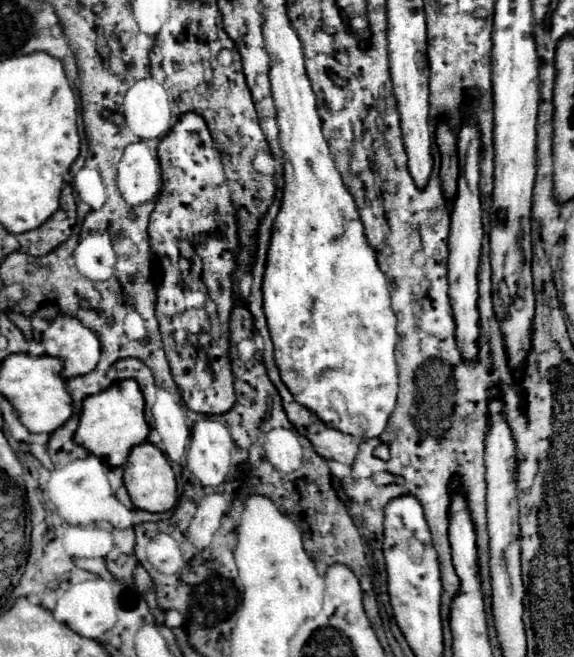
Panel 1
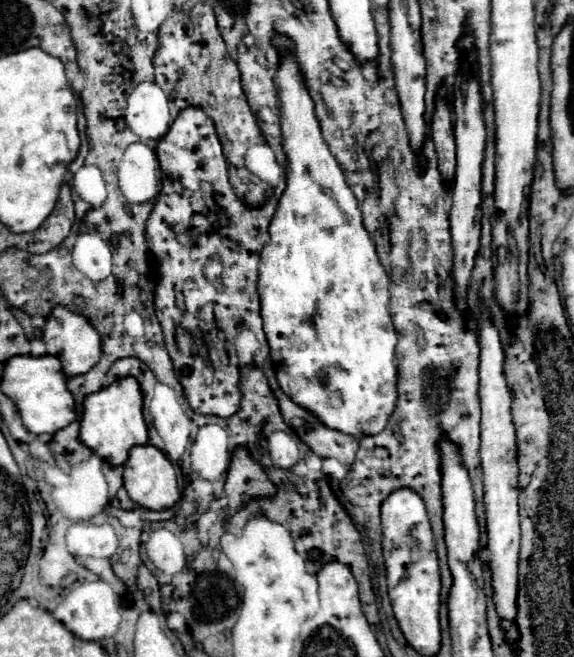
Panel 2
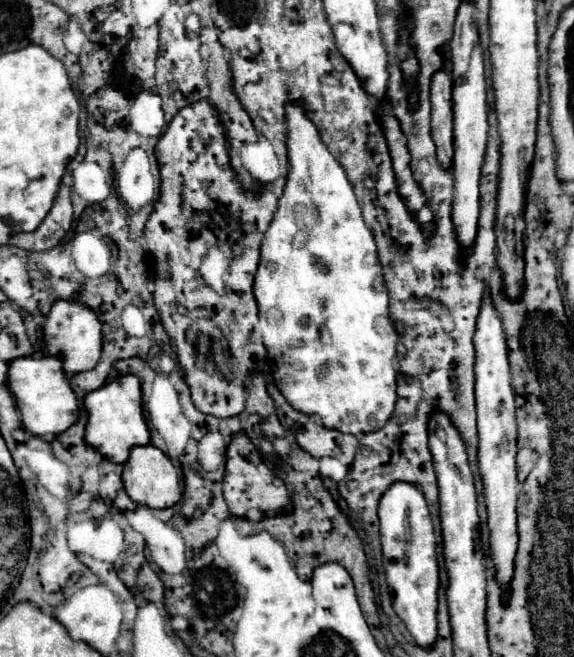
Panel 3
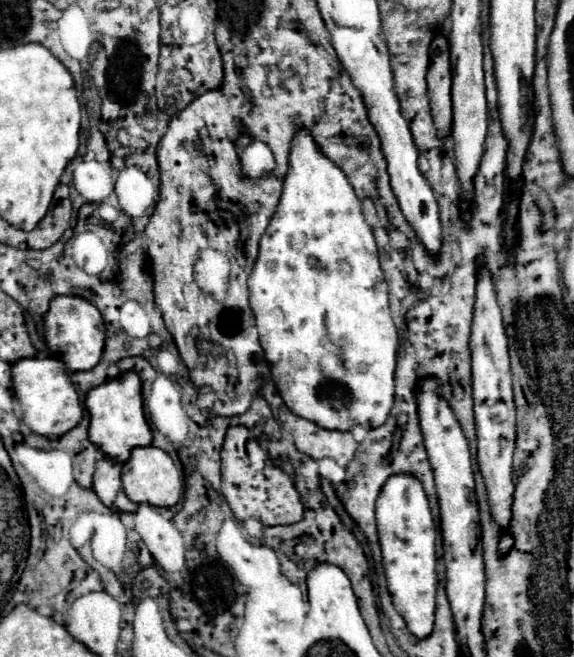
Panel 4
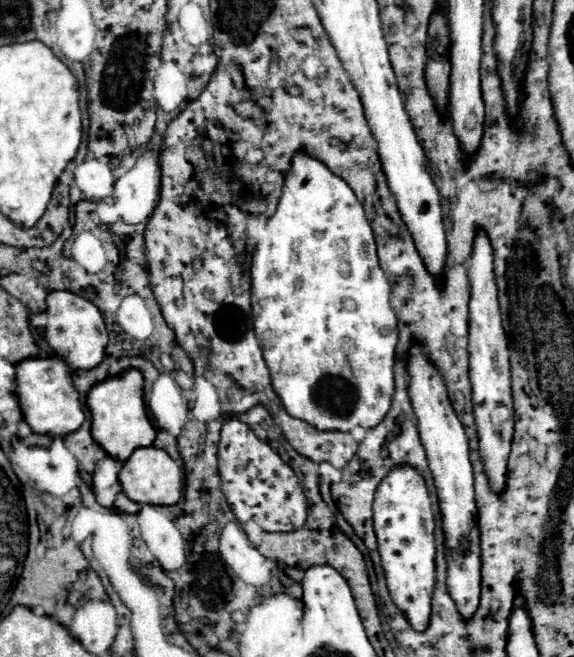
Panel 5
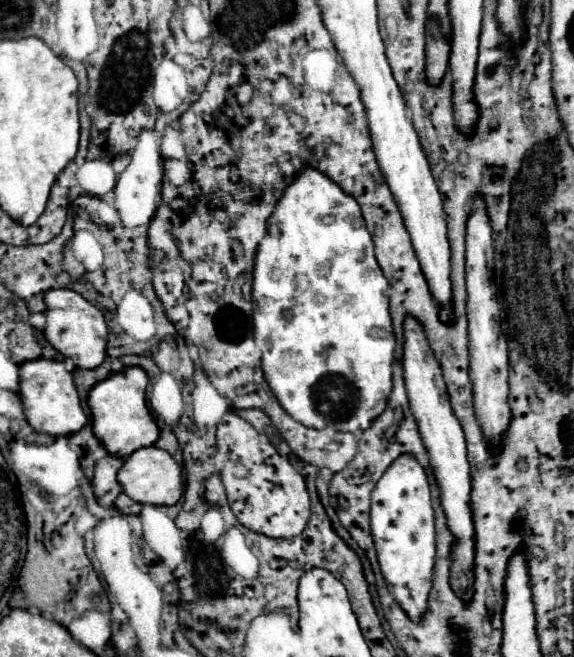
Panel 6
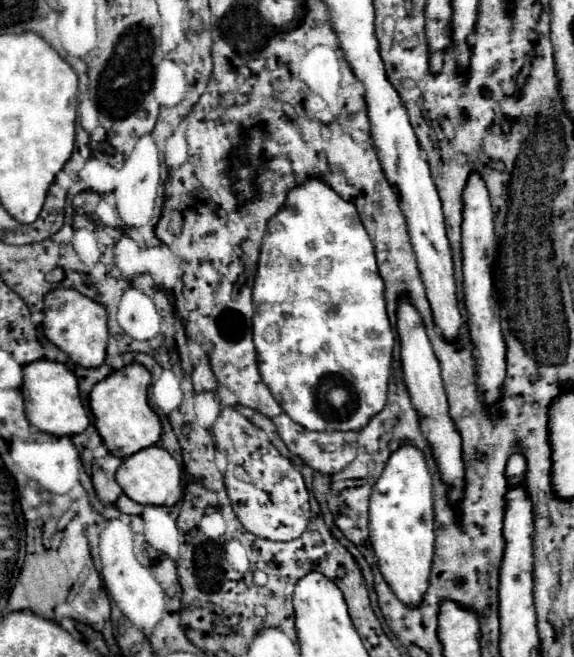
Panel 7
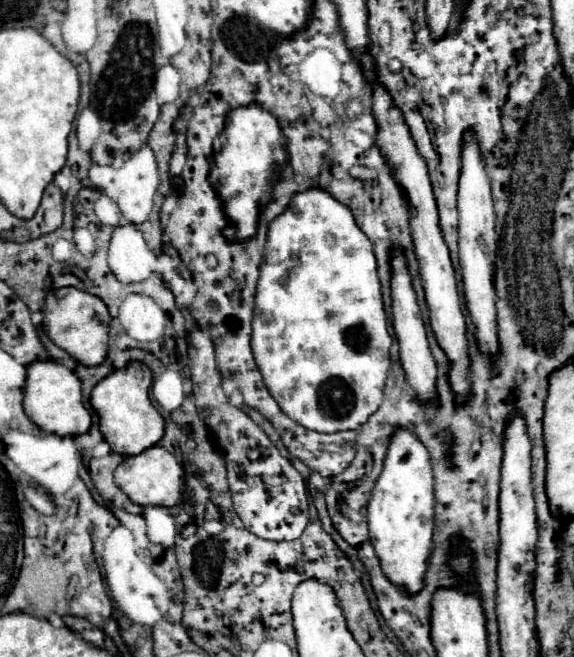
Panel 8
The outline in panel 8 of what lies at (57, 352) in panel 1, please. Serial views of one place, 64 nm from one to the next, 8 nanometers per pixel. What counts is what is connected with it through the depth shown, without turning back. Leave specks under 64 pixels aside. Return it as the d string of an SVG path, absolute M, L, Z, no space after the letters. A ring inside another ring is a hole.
M60 288L54 290L50 296L54 296L56 300L54 306L48 300L44 308L44 316L46 316L44 326L50 340L56 346L64 348L72 358L76 358L84 366L102 364L108 352L108 322L110 322L106 304L98 296L92 296L78 288Z

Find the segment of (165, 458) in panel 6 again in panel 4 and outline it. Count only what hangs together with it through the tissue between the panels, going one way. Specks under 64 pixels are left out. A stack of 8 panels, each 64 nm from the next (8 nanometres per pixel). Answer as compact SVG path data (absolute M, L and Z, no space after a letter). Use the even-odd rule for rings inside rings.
M144 446L134 448L128 462L122 466L122 490L132 502L146 502L150 506L174 506L183 495L184 483L182 471L174 466L172 458L156 448L156 446Z

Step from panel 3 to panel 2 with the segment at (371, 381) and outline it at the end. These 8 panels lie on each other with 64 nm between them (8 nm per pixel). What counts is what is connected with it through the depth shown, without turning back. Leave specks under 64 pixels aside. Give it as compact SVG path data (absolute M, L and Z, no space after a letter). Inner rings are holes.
M276 36L274 42L286 52L276 72L280 98L282 146L288 158L286 190L278 200L276 214L270 222L270 242L260 252L258 296L264 334L270 346L276 378L288 398L308 408L328 428L362 438L384 430L394 412L396 392L396 330L388 312L390 278L382 268L376 246L362 224L356 198L344 178L342 168L328 150L322 138L314 102L300 76L298 62L292 54L292 44L286 36Z

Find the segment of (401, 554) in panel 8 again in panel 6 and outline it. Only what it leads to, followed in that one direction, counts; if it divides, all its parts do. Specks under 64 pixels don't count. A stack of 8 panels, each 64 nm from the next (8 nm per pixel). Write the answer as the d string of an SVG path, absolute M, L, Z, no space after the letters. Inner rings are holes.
M412 454L398 456L372 490L370 530L382 576L396 602L412 620L420 620L428 604L434 568L434 510L424 468Z

